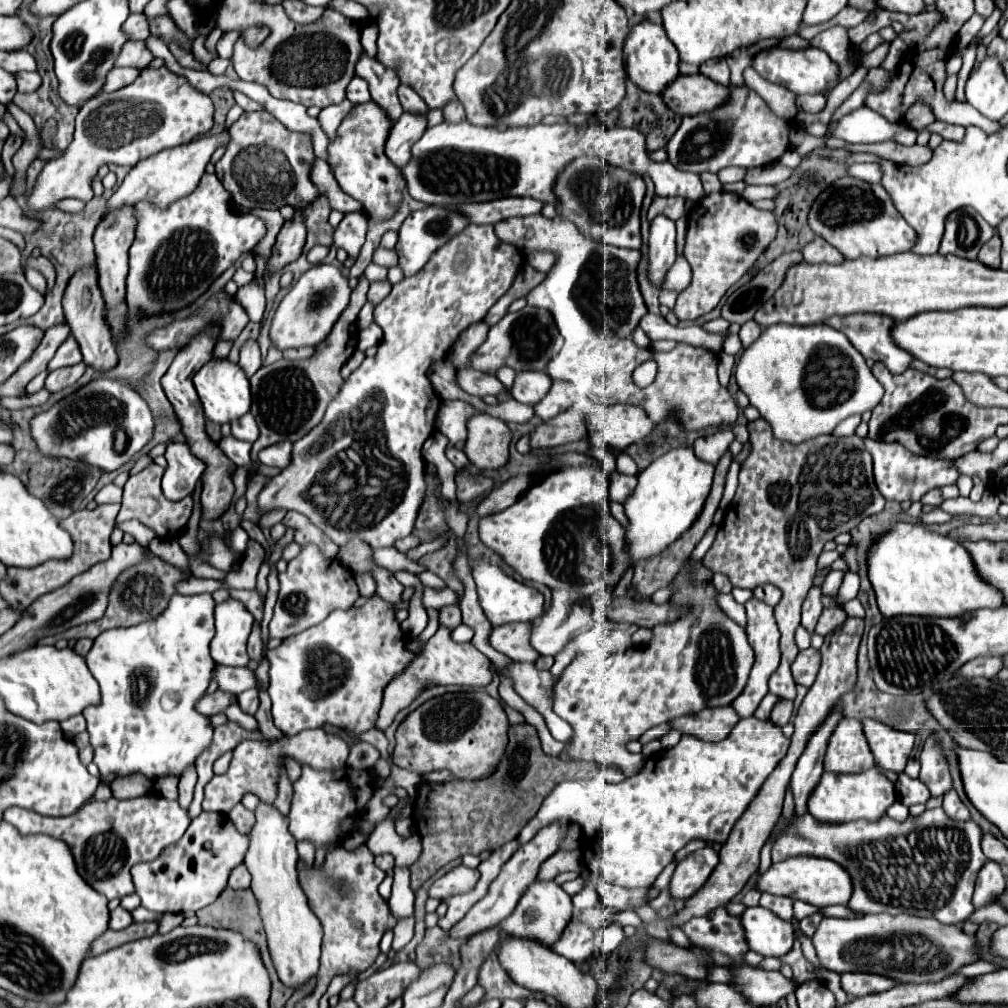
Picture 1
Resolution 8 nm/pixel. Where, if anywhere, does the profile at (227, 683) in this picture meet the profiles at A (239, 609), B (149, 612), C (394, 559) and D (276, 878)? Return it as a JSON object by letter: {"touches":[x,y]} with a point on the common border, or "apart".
{"A":{"touches":[230,666]},"B":"apart","C":"apart","D":"apart"}

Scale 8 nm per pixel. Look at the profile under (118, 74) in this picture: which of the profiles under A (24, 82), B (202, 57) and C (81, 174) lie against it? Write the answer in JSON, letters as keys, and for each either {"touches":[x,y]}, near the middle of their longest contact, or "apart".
{"A":"apart","B":"apart","C":{"touches":[122,87]}}

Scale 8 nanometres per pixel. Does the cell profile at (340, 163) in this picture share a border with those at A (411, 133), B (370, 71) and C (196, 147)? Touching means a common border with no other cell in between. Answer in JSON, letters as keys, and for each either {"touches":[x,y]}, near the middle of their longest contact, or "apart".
{"A":{"touches":[385,150]},"B":{"touches":[382,109]},"C":"apart"}

